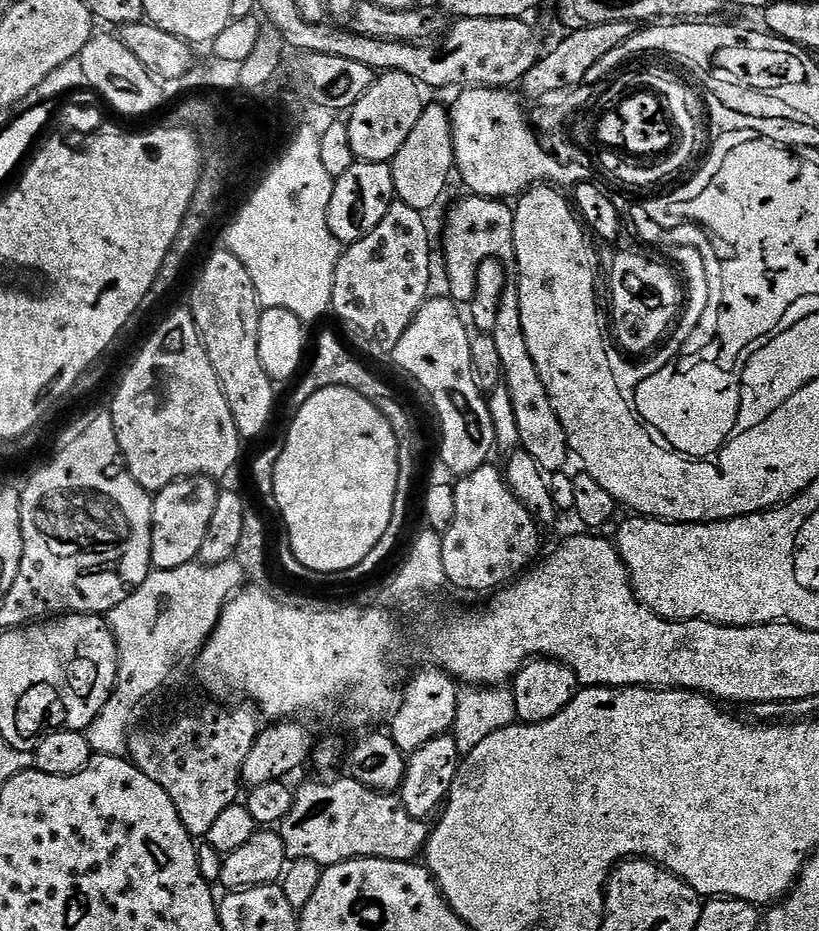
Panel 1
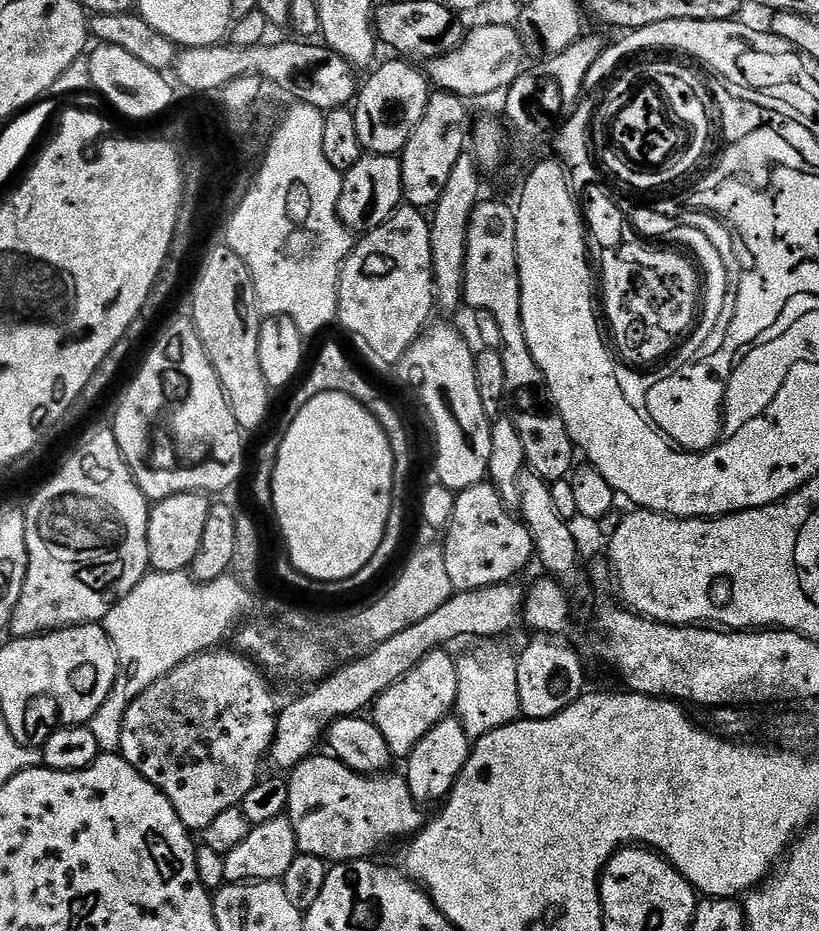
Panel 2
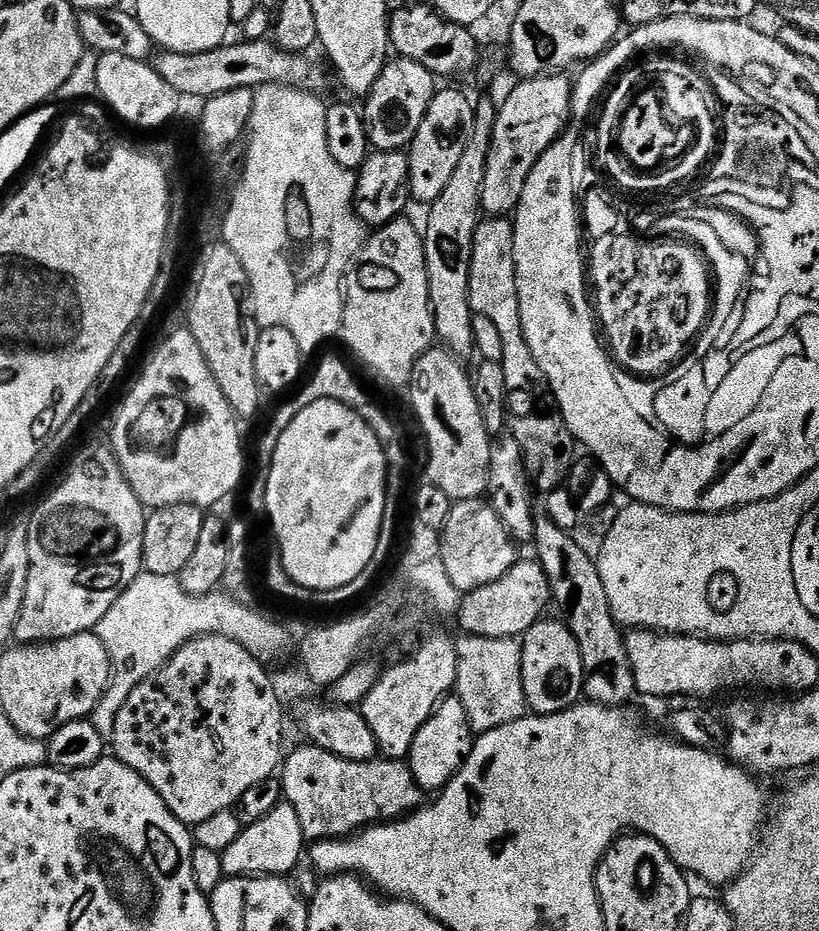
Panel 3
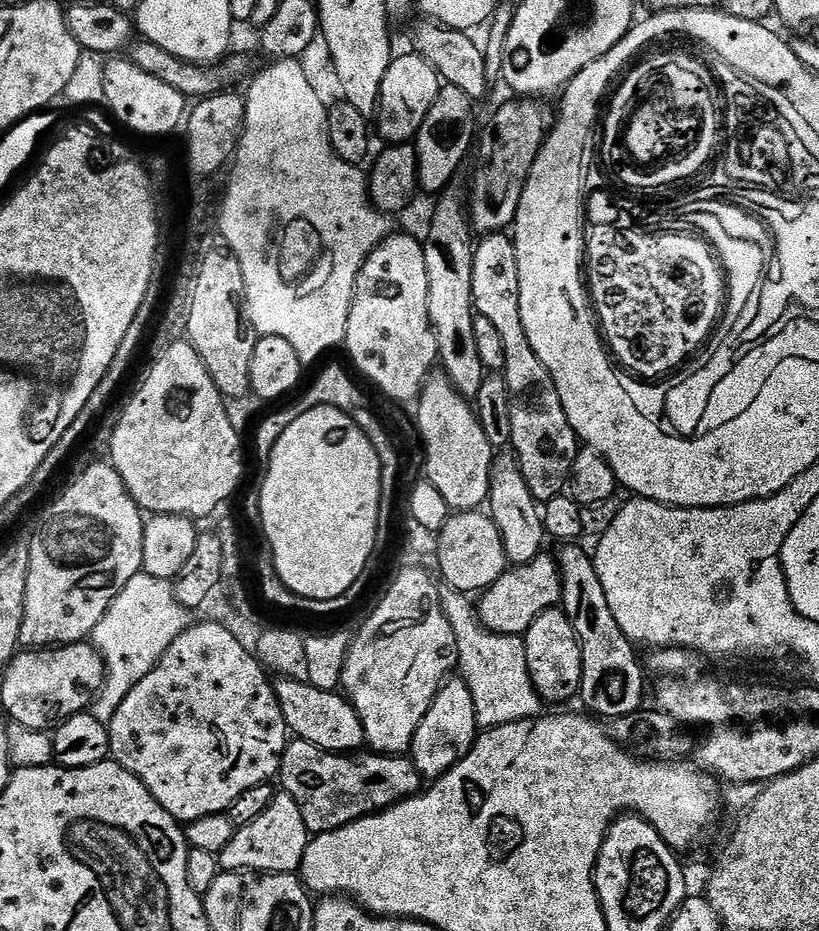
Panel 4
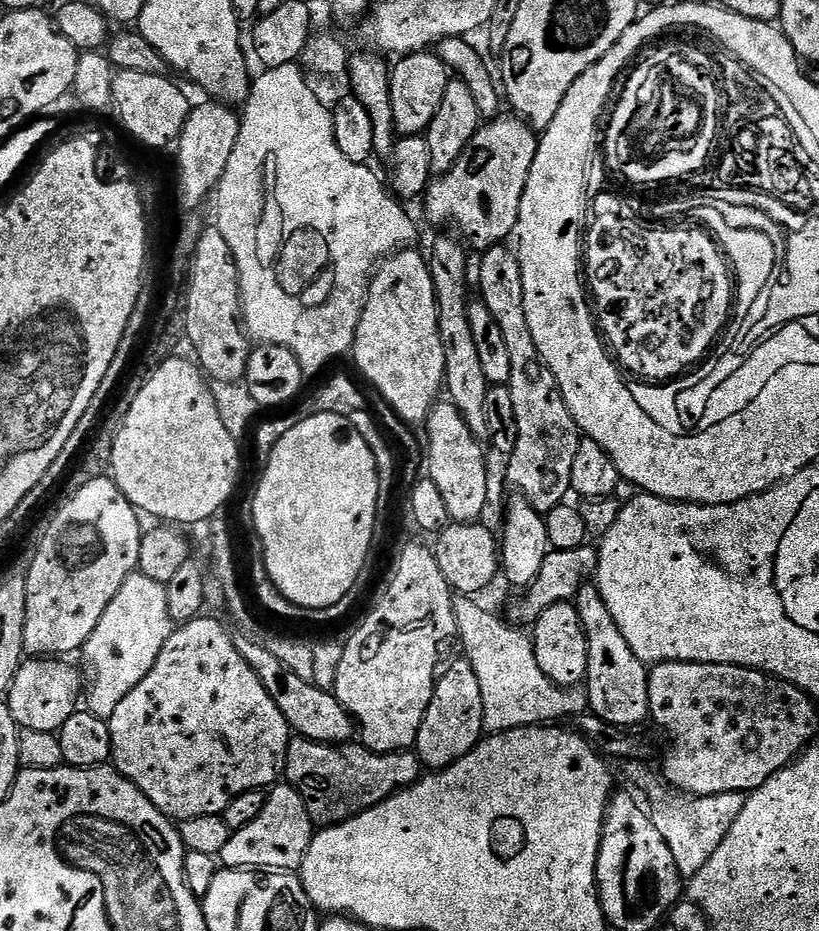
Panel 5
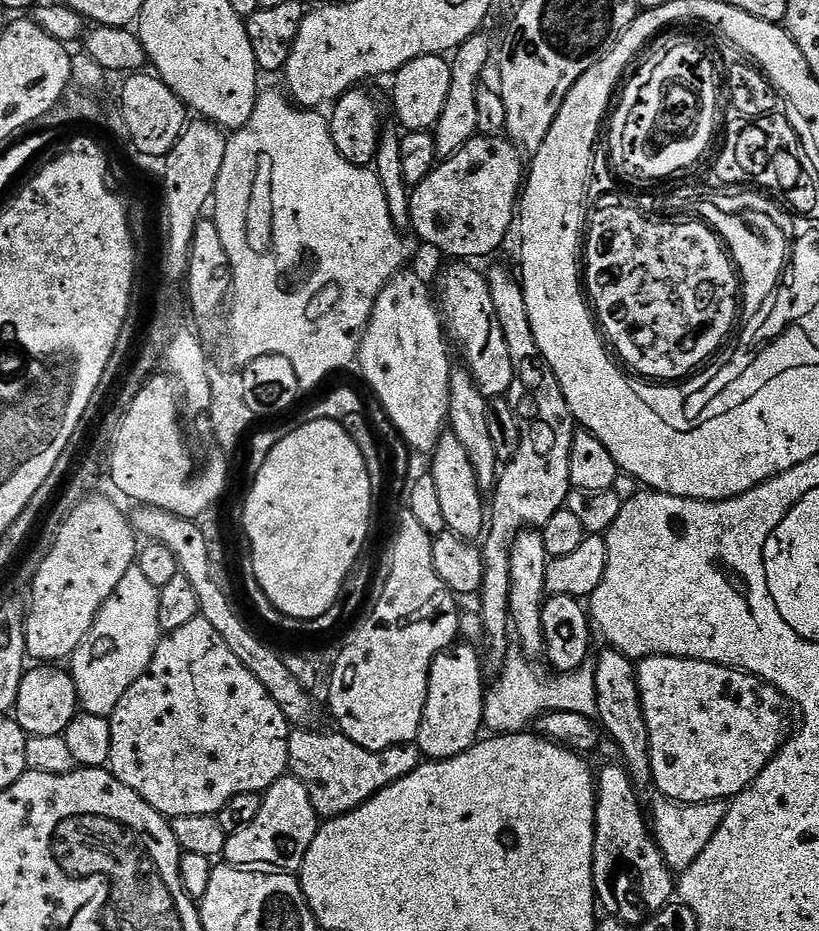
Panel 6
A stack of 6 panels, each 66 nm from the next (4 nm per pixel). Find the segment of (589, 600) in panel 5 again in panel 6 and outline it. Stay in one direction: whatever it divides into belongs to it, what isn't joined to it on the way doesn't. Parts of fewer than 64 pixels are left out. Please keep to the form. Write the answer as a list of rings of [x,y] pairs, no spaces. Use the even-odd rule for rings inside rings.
[[[606,648],[600,658],[595,661],[595,678],[598,691],[597,719],[603,731],[616,742],[624,758],[623,765],[627,768],[632,784],[637,793],[651,793],[652,759],[649,752],[649,730],[646,726],[644,708],[641,706],[640,684],[637,682],[635,663],[624,653],[613,648]]]

